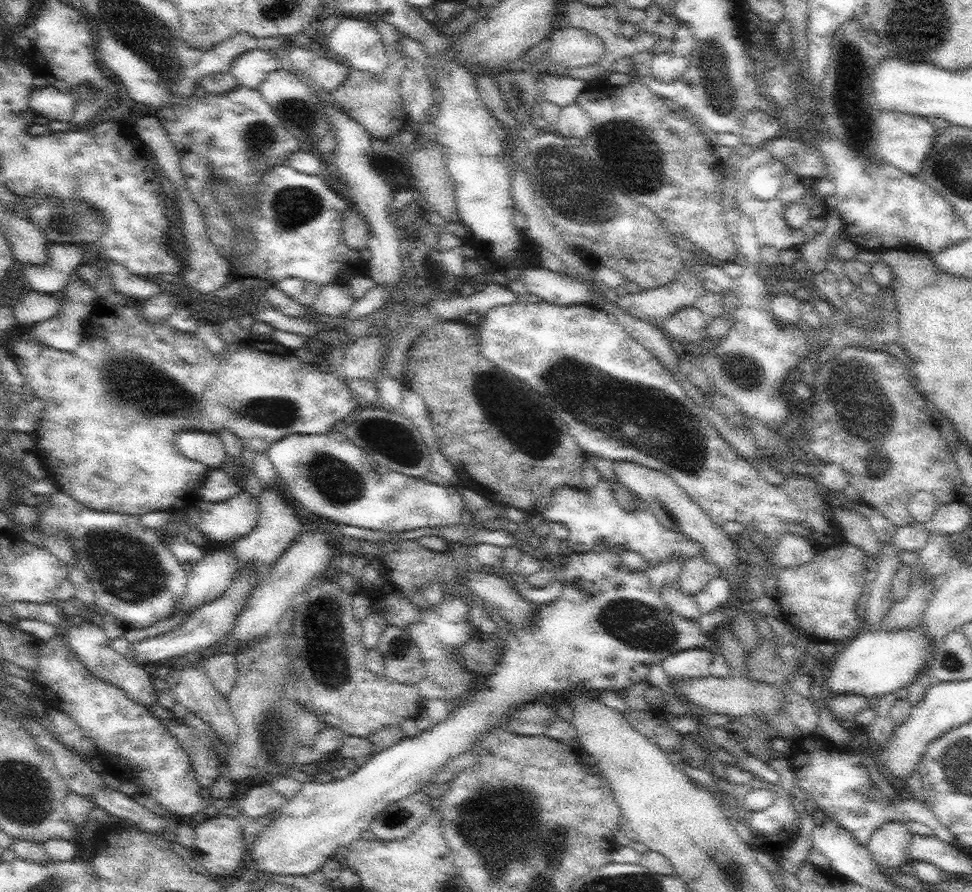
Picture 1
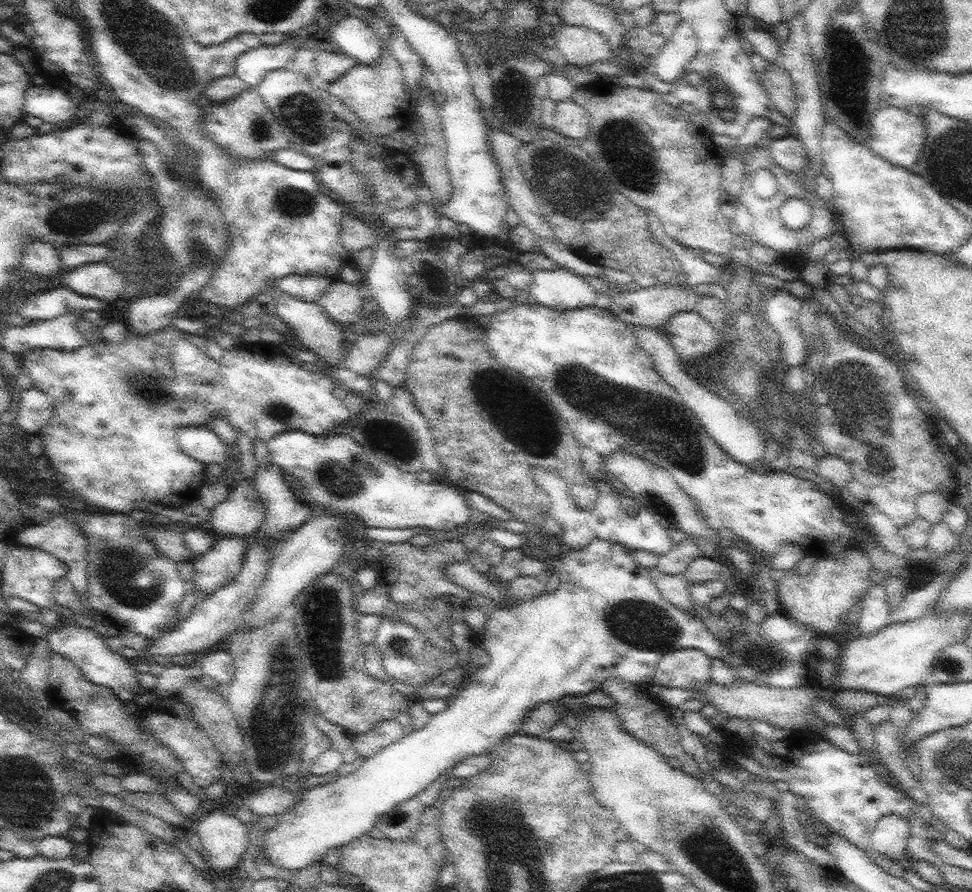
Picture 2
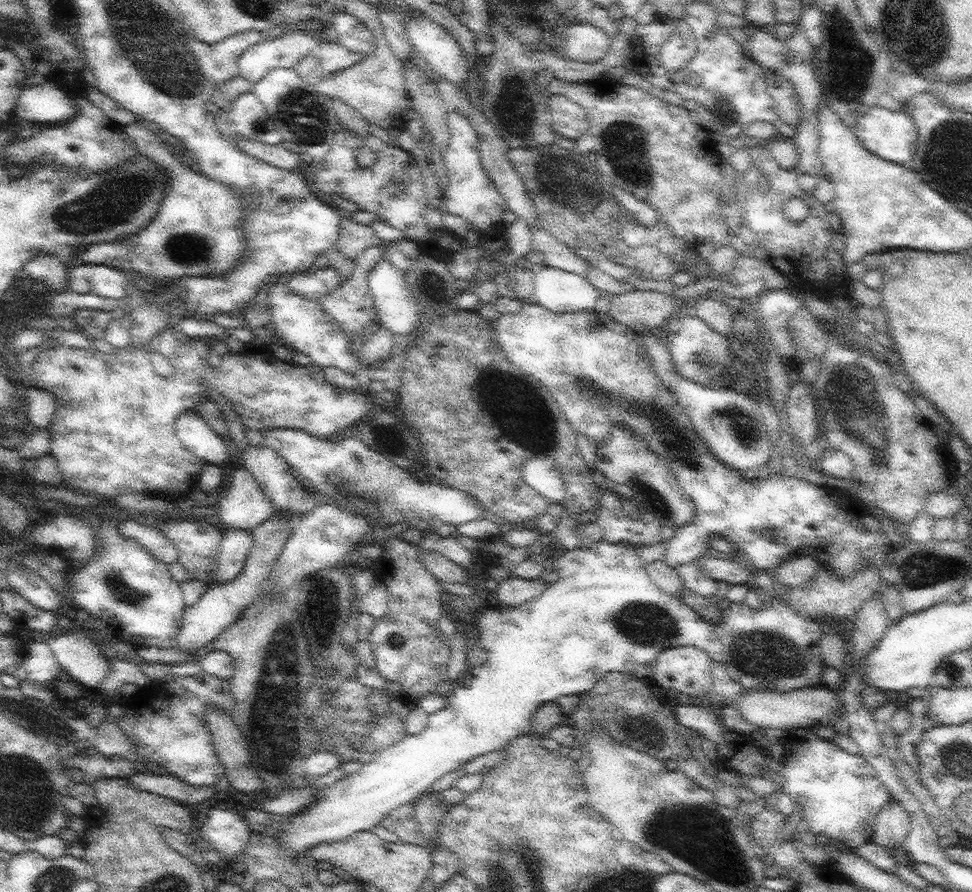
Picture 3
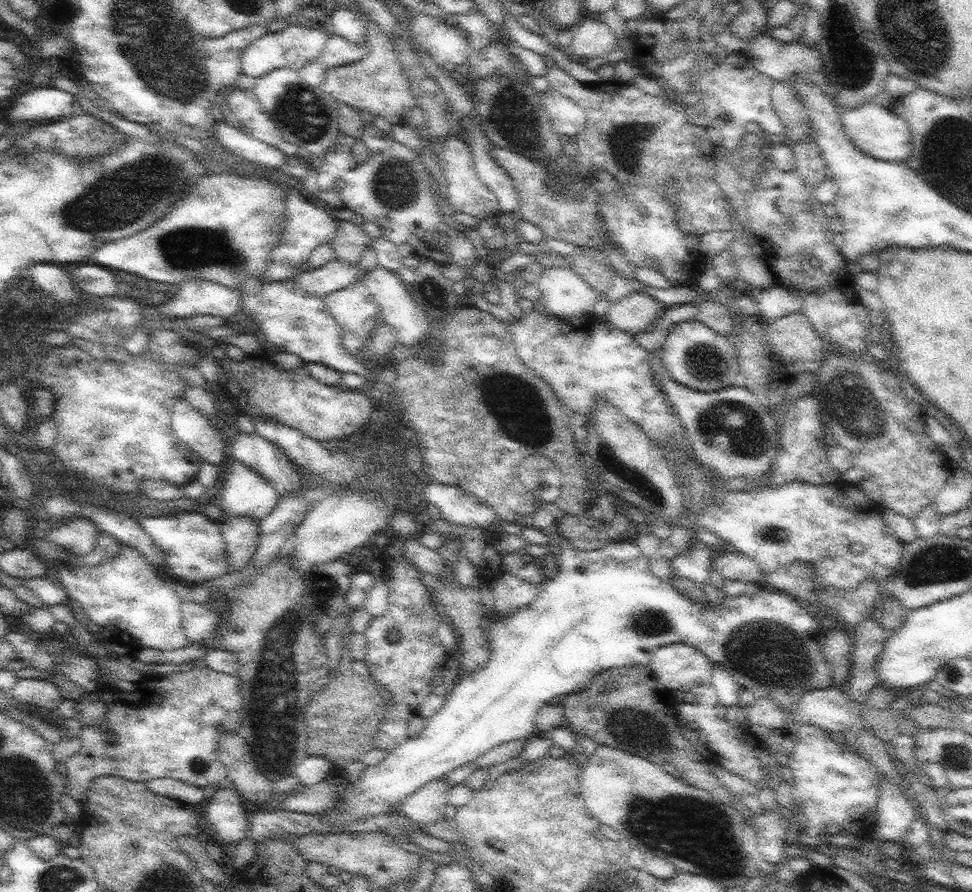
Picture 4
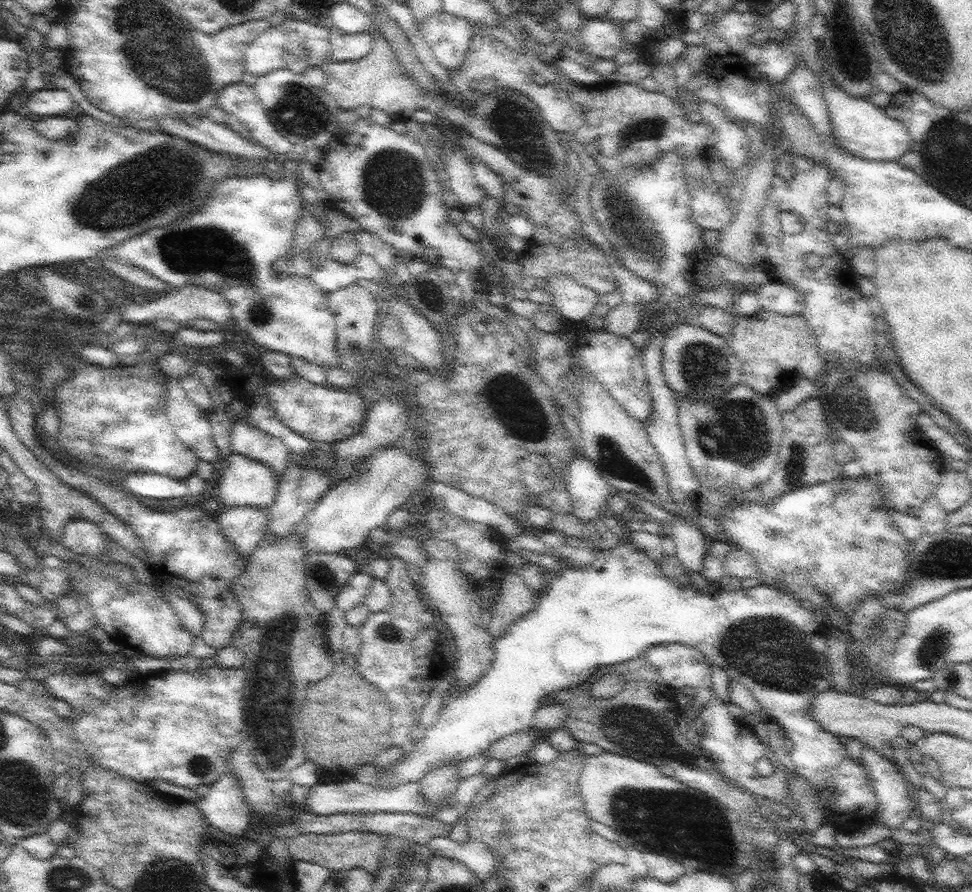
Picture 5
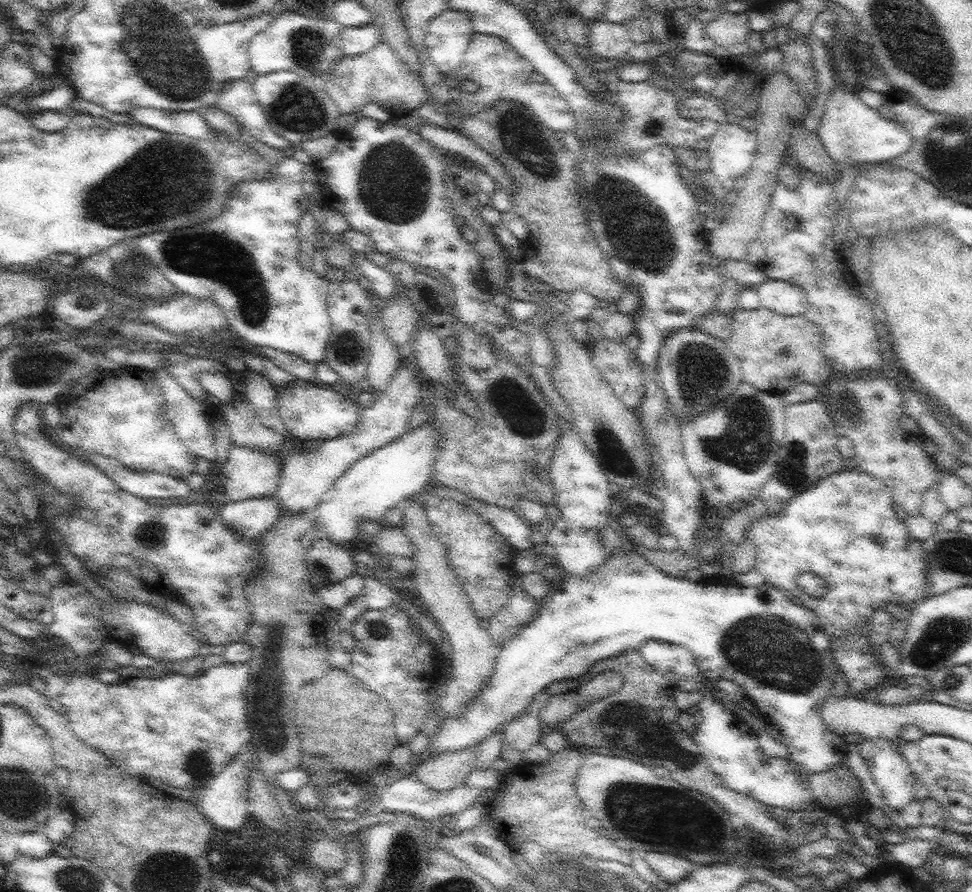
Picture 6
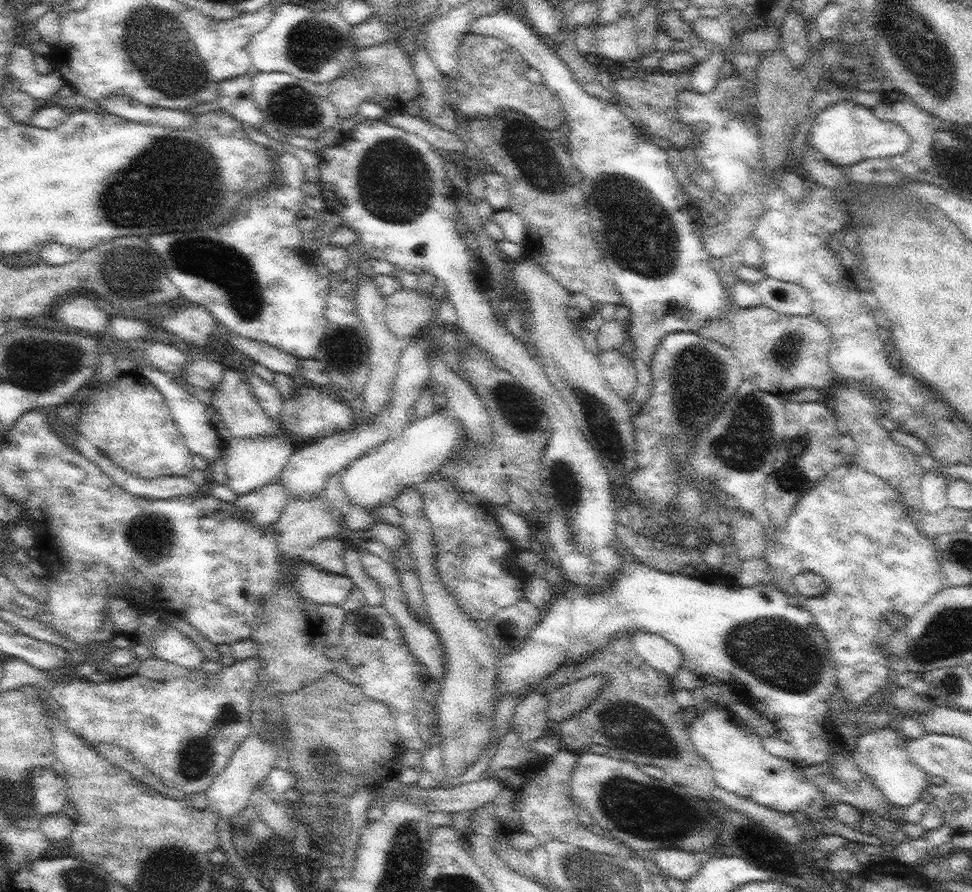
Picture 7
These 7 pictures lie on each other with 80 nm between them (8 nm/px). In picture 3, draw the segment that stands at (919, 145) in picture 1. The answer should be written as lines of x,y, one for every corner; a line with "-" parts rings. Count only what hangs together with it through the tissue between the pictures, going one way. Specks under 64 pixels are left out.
876,105
859,116
853,131
872,154
884,160
906,166
906,162
910,162
914,156
918,140
917,126
915,120
903,110
896,112

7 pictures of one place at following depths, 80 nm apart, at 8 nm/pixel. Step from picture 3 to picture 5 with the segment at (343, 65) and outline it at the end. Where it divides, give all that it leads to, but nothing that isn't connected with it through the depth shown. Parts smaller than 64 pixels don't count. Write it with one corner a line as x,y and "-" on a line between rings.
333,26
331,28
330,40
331,55
325,60
323,67
332,61
353,61
366,56
372,50
374,37
370,30
349,33

